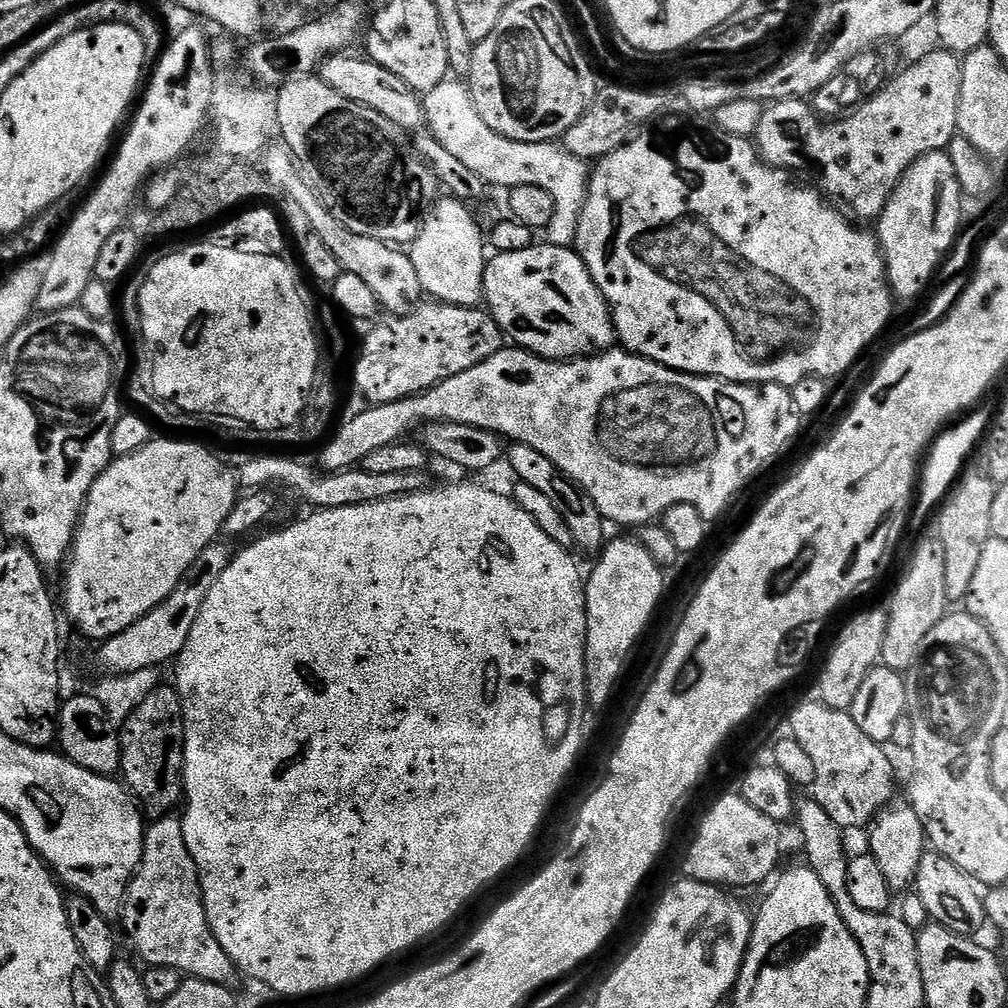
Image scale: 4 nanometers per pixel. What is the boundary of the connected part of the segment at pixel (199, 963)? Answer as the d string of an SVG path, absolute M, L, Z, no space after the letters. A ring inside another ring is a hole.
M169 814L153 819L144 834L144 849L122 901L124 932L132 939L145 965L170 966L185 977L236 986L242 976L236 963L222 950L208 925L200 872L186 846L184 821Z

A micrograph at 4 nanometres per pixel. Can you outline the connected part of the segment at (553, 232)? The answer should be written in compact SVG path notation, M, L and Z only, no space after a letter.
M445 78L434 90L423 93L424 119L430 135L437 140L459 162L479 174L504 172L509 189L518 186L542 186L546 194L554 198L554 218L550 218L546 229L547 243L559 248L572 248L578 234L578 218L588 192L590 168L585 161L574 158L555 143L523 144L505 140L478 114L474 106L472 91L467 83L456 78Z

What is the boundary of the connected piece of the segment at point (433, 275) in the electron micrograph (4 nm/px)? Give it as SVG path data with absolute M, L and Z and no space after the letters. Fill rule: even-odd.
M453 198L444 199L437 203L434 214L424 220L418 238L410 245L410 255L423 291L433 301L471 308L484 298L486 236L483 231L480 233L472 217L472 208L467 203Z

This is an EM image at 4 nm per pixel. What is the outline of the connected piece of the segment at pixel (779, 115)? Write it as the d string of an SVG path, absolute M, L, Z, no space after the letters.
M939 51L926 53L901 76L893 75L876 95L868 97L863 104L847 114L833 119L836 120L833 124L823 124L820 121L823 119L817 115L811 103L804 100L778 100L767 105L754 137L757 152L771 168L779 168L789 174L801 172L804 176L813 176L816 179L815 187L825 197L833 201L841 200L836 202L843 205L857 221L879 221L892 191L898 186L908 167L926 154L945 151L953 136L957 135L956 115L962 60L955 52Z

